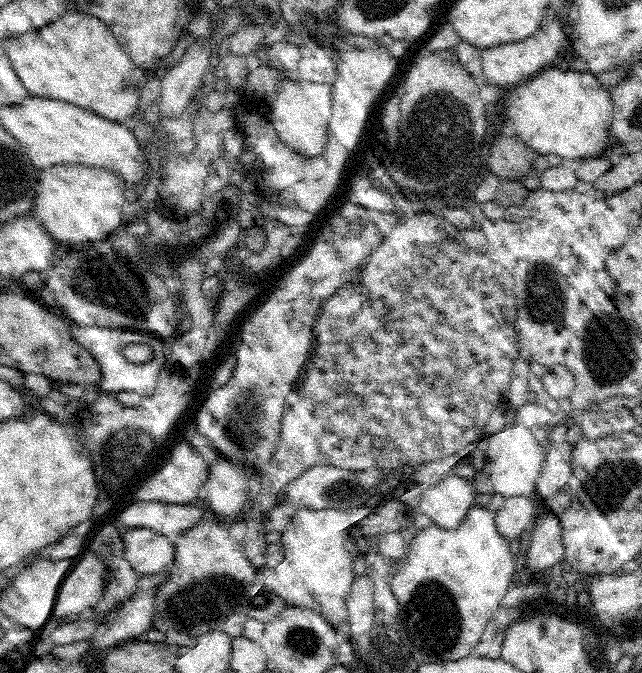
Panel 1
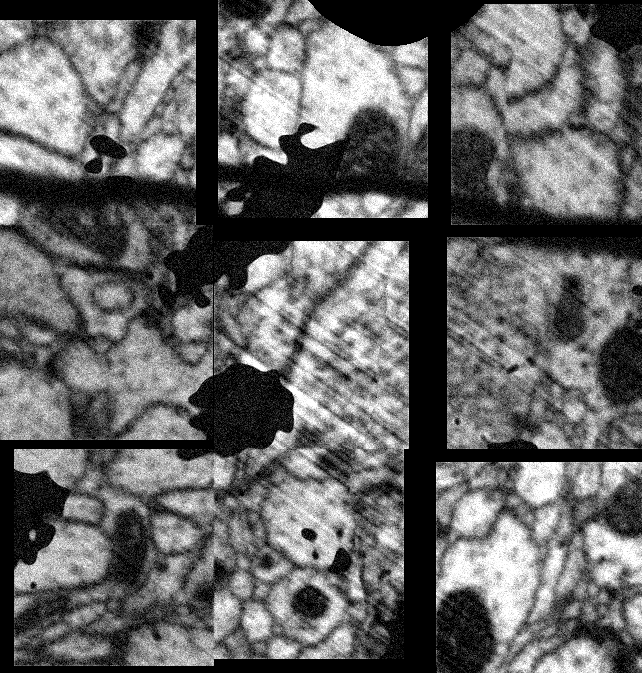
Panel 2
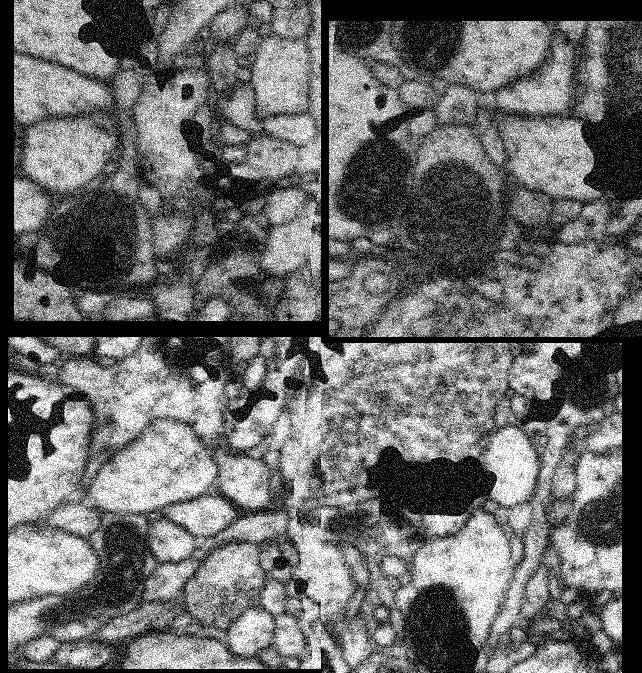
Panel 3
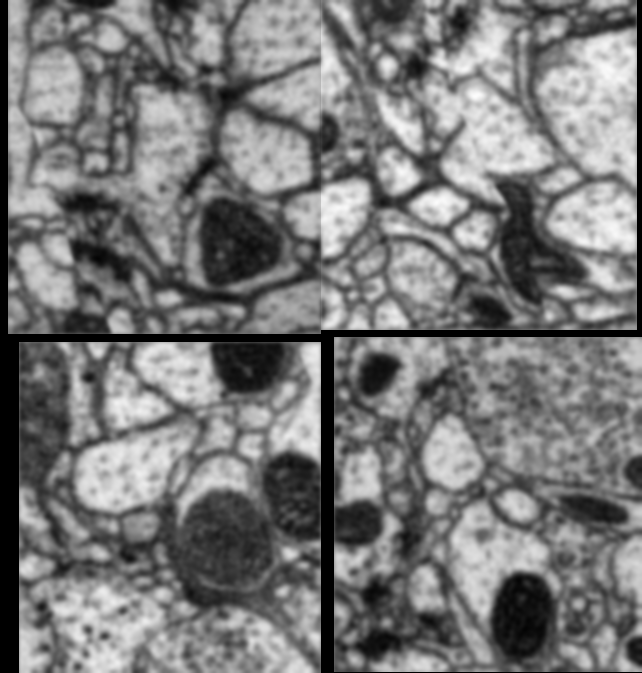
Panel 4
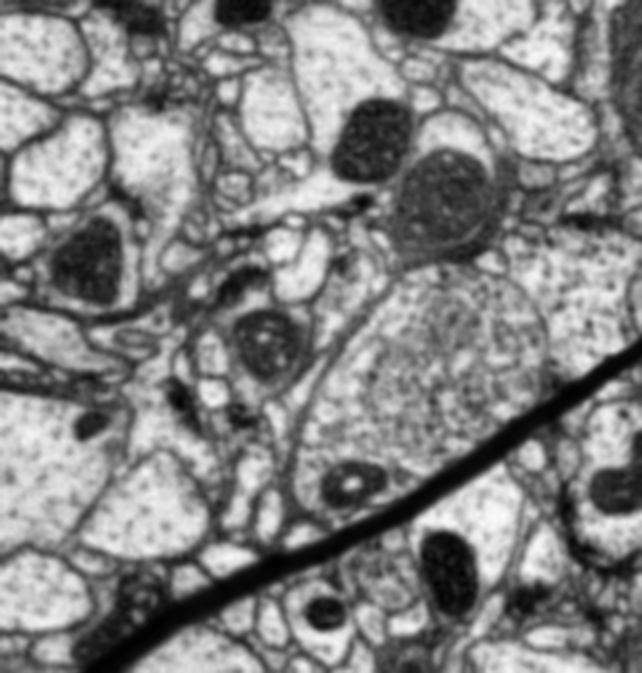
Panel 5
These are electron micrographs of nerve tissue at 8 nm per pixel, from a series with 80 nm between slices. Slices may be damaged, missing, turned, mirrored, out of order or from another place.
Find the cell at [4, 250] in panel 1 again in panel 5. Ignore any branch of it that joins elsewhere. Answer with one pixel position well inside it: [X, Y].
[17, 235]

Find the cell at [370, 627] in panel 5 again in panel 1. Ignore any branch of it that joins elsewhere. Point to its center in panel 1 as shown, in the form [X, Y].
[359, 601]

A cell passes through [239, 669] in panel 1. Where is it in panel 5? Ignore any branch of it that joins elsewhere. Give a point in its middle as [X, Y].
[272, 629]

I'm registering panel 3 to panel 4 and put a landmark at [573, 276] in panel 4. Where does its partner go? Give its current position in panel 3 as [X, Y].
[64, 616]

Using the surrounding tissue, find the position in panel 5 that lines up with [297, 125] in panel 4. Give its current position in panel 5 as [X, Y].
[27, 149]

